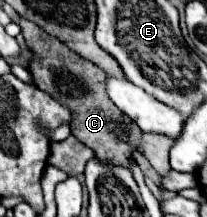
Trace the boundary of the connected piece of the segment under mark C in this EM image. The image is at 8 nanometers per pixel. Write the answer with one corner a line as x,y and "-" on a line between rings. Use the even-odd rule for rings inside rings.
20,17
18,25
22,29
26,45
30,47
34,55
28,67
28,71
32,73
34,85
50,93
56,101
60,101
74,113
72,135
78,137
90,149
94,149
100,161
128,167
130,151
136,149
136,145
140,143
142,131
106,95
106,73
94,63
90,63
88,59
82,59
76,51
66,47
66,43
62,43
60,39
50,37
44,29
38,29
32,21
26,21

